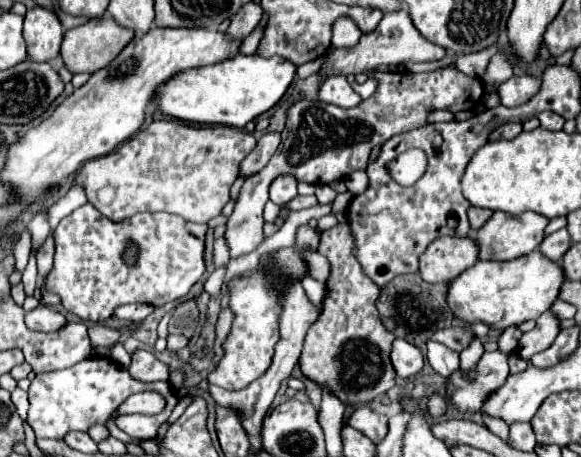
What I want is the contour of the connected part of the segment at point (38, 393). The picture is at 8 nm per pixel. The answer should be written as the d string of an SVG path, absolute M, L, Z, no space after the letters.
M91 357L75 363L73 367L49 371L49 373L37 373L37 377L31 381L29 387L29 425L33 427L37 437L51 437L51 439L63 439L63 435L71 431L87 431L93 423L105 425L109 415L121 405L129 396L142 391L157 391L165 397L167 405L161 413L153 417L145 417L141 413L133 415L121 415L117 417L119 427L127 427L127 421L131 421L131 433L133 439L153 439L157 435L157 429L161 423L165 423L177 405L177 397L169 383L157 381L157 383L141 383L129 375L129 371L121 369L117 363L105 357Z

